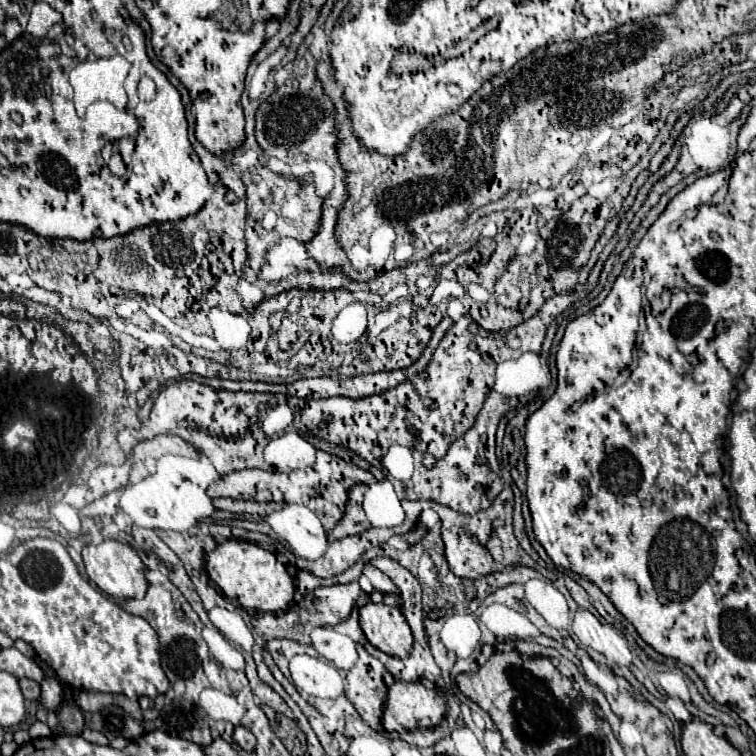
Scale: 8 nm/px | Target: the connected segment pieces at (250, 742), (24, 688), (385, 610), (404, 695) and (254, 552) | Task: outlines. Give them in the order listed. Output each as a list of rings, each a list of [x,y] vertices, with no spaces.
[[[241,725],[235,727],[233,739],[235,739],[235,743],[237,743],[241,749],[245,749],[245,751],[253,751],[253,749],[255,749],[255,743],[257,743],[255,735],[253,735],[249,729],[241,727]]]
[[[19,679],[19,687],[21,687],[21,693],[25,699],[29,701],[35,701],[39,695],[41,695],[41,689],[39,689],[39,683],[33,681],[33,679]]]
[[[367,603],[359,609],[359,623],[373,647],[379,651],[405,659],[413,649],[411,629],[399,607],[385,603]]]
[[[395,681],[389,687],[387,709],[395,715],[397,723],[409,731],[431,729],[443,721],[445,699],[421,683]]]
[[[227,539],[217,545],[215,551],[207,555],[207,573],[213,583],[233,601],[237,601],[245,609],[261,609],[261,611],[285,611],[295,595],[295,585],[285,565],[277,561],[277,557],[263,549],[257,543]]]

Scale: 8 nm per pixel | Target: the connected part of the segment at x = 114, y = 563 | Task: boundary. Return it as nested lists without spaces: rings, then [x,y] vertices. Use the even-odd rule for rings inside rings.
[[[105,539],[101,545],[85,545],[83,561],[85,561],[85,571],[89,579],[107,595],[121,597],[121,599],[143,599],[145,597],[145,591],[147,591],[145,565],[127,543]]]

